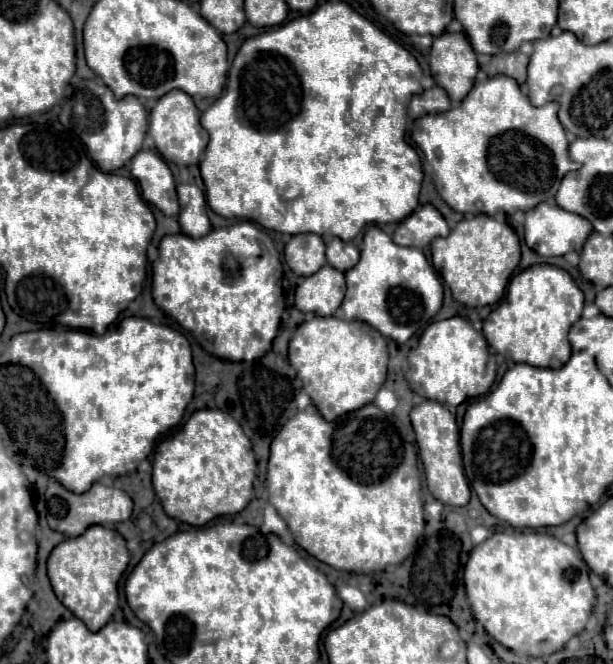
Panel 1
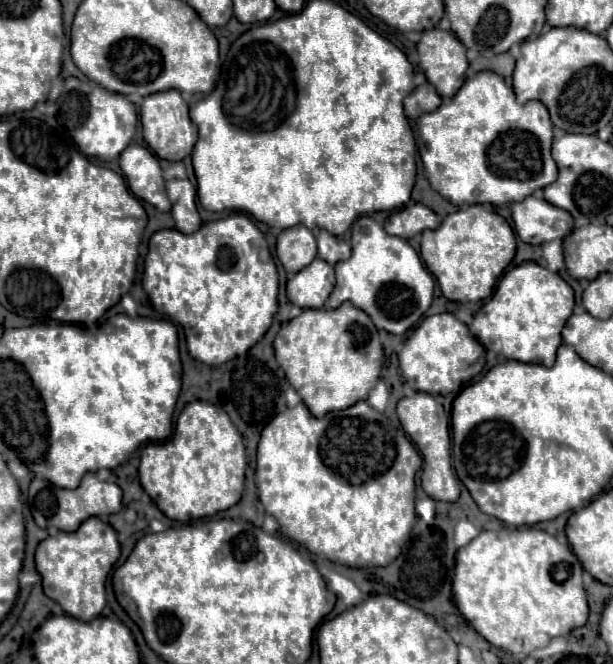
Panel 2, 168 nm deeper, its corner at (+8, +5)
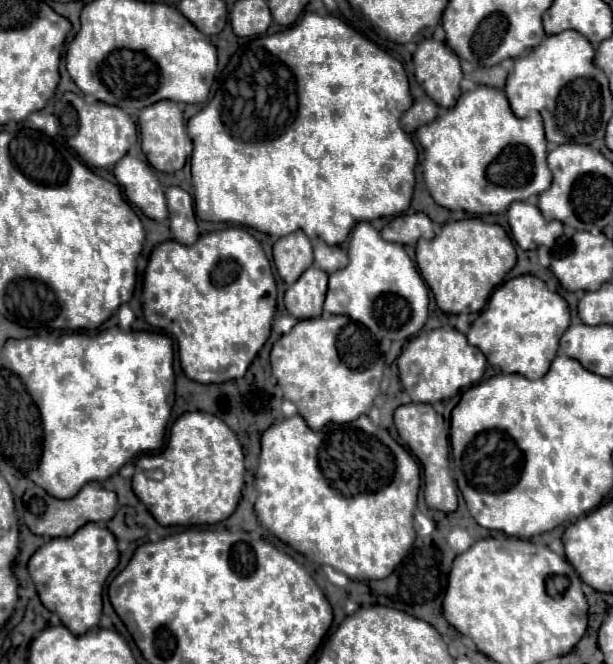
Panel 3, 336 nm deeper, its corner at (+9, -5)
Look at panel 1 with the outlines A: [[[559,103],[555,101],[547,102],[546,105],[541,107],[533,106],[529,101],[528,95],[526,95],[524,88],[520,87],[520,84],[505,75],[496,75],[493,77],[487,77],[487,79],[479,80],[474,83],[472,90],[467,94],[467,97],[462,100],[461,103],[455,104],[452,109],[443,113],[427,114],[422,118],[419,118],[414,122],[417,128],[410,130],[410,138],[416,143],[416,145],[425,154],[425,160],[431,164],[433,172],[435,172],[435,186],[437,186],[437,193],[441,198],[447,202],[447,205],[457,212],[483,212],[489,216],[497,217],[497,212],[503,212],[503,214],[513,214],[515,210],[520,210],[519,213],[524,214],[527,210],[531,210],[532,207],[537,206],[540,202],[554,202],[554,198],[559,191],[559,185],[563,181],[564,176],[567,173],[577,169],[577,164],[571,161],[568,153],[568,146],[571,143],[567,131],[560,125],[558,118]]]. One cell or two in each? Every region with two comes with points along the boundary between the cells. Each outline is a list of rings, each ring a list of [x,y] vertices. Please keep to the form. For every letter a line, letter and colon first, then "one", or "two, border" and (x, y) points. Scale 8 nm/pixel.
A: one

